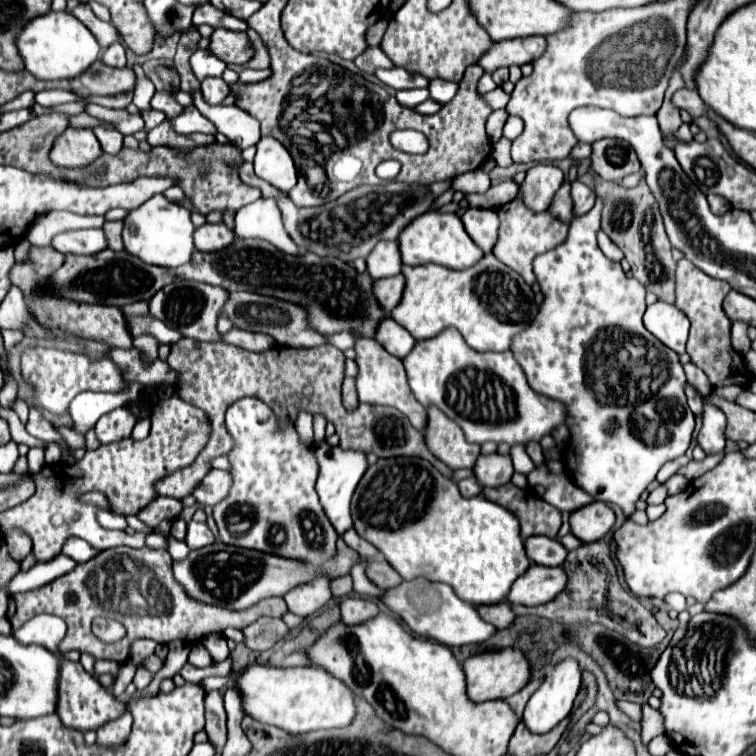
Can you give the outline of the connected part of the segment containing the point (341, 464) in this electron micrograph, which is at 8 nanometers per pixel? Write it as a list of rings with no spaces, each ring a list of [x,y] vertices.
[[[316,442],[314,446],[316,450],[316,458],[320,462],[320,474],[318,474],[318,482],[316,482],[316,492],[320,496],[320,504],[330,520],[330,524],[334,526],[334,530],[342,536],[348,528],[352,528],[352,516],[350,516],[350,500],[354,496],[354,490],[360,482],[360,478],[364,476],[368,464],[366,464],[366,454],[364,452],[356,452],[356,450],[342,450],[340,446],[328,446],[326,442]]]

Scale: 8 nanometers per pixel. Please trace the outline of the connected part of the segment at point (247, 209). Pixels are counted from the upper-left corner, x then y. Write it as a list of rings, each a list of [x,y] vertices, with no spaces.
[[[260,198],[236,212],[236,238],[260,238],[274,244],[288,254],[298,254],[298,246],[282,224],[282,214],[274,202],[274,198]]]

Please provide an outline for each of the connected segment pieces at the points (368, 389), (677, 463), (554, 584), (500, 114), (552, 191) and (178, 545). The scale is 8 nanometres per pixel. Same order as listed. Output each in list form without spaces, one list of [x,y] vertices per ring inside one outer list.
[[[358,338],[354,344],[356,350],[356,364],[358,364],[358,376],[356,376],[356,390],[358,390],[358,400],[364,404],[382,404],[382,406],[392,406],[398,408],[410,424],[424,434],[426,422],[428,422],[428,412],[416,398],[412,396],[408,382],[406,382],[406,370],[400,358],[388,354],[374,338]]]
[[[680,456],[680,458],[676,458],[676,460],[670,460],[670,462],[666,462],[664,464],[664,468],[658,472],[658,476],[656,476],[656,480],[658,482],[666,482],[672,474],[676,474],[682,466],[686,466],[690,462],[690,458],[688,456]]]
[[[532,564],[528,572],[516,580],[516,586],[512,586],[512,594],[508,596],[508,602],[538,606],[556,598],[566,588],[566,584],[568,584],[568,576],[564,568]]]
[[[500,108],[500,110],[494,110],[488,120],[486,120],[486,132],[490,136],[490,140],[496,144],[500,138],[502,138],[502,128],[504,128],[504,122],[508,120],[508,112],[506,108]]]
[[[536,164],[528,170],[526,184],[520,186],[524,204],[532,212],[546,212],[564,182],[564,174],[560,168],[552,164]]]
[[[168,536],[168,542],[170,542],[168,552],[170,552],[170,556],[172,556],[176,562],[178,562],[178,560],[184,560],[184,558],[190,554],[190,548],[188,548],[186,542],[174,540],[174,538],[170,538],[170,536]]]

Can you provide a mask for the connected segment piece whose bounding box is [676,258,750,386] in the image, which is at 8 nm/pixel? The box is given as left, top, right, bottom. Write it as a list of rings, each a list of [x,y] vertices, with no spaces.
[[[686,258],[678,262],[676,270],[676,306],[688,316],[690,320],[690,336],[686,344],[686,352],[690,354],[692,362],[698,364],[706,376],[710,378],[712,386],[728,386],[740,384],[746,386],[750,382],[750,374],[746,370],[744,358],[734,352],[731,346],[731,320],[722,310],[722,300],[730,292],[728,282],[720,282],[692,266]]]

